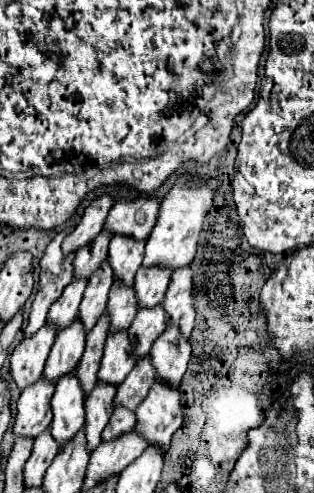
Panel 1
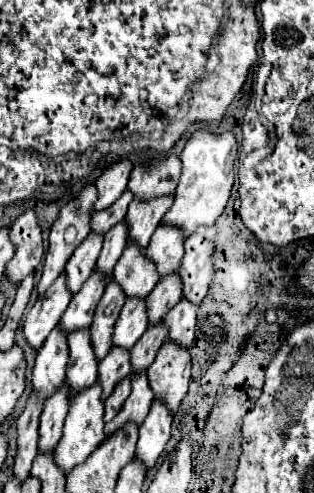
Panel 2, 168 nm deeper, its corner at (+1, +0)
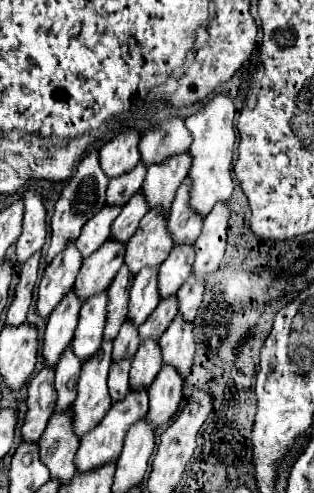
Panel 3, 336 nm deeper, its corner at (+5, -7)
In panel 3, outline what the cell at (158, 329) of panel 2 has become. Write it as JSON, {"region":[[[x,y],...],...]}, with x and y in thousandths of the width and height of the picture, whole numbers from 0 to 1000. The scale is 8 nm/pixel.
{"region":[[[545,600],[532,609],[513,609],[506,621],[487,629],[487,637],[468,645],[468,653],[443,665],[443,686],[506,690],[506,682],[538,665],[557,641],[564,641],[564,604]]]}

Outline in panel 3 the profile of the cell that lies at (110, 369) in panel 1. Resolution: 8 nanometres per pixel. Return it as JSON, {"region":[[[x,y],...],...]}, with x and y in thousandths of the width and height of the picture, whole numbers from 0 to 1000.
{"region":[[[455,544],[424,568],[417,580],[417,604],[404,621],[404,649],[443,665],[475,637],[500,625],[506,617],[506,596],[500,596],[500,548]]]}

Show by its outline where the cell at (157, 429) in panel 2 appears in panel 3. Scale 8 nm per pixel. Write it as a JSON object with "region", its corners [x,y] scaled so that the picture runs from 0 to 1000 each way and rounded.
{"region":[[[519,742],[481,787],[468,791],[475,799],[475,836],[468,836],[468,856],[500,872],[506,864],[532,860],[570,828],[570,815],[583,807],[583,771],[557,755],[557,746]]]}

